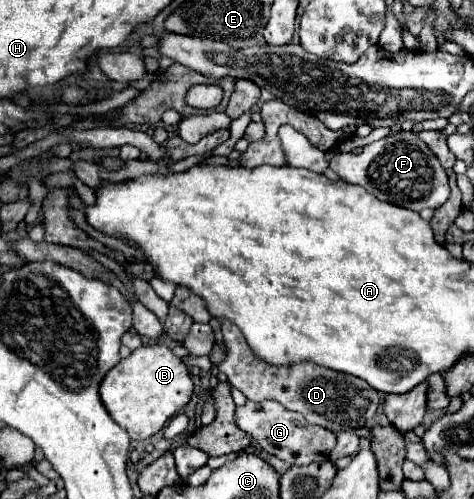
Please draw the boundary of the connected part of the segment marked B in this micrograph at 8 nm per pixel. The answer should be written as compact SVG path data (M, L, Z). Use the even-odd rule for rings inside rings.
M153 342L139 346L109 370L105 382L101 382L101 400L105 402L111 418L129 432L131 440L147 440L189 404L193 388L195 384L183 358L175 356L167 344Z

